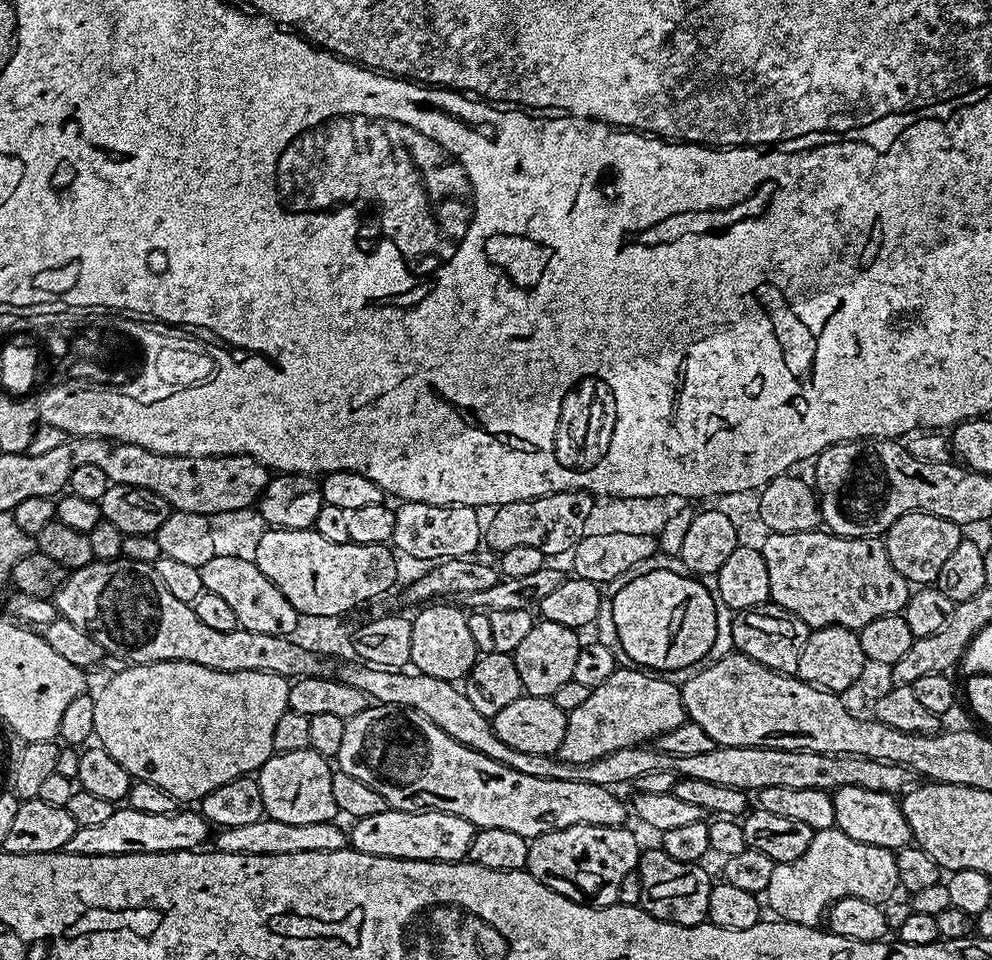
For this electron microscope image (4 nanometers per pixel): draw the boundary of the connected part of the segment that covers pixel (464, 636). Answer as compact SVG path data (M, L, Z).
M452 602L429 603L419 609L421 612L417 616L411 617L411 667L421 676L460 682L470 670L470 666L474 666L478 653L474 646L474 638L470 635L467 615L459 607L456 609L448 603Z

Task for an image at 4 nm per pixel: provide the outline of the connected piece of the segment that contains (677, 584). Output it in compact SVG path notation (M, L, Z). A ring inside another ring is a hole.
M660 568L657 572L643 572L636 574L641 574L641 576L633 575L631 579L624 582L629 582L629 584L621 583L619 585L621 588L617 590L616 596L611 597L612 617L621 653L625 657L628 655L633 660L629 660L633 665L644 670L655 670L660 674L672 674L668 672L676 672L679 668L689 667L688 669L691 669L693 666L699 665L705 659L703 656L716 644L718 600L713 589L709 585L708 588L704 585L707 583L680 570L671 572L668 568Z

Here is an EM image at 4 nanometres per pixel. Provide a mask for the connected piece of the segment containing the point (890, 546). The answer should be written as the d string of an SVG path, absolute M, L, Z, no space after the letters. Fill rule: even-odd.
M921 512L902 514L902 518L898 518L898 522L894 522L894 526L890 526L882 537L894 570L898 570L898 574L902 574L902 578L906 578L912 586L935 585L942 565L948 561L961 538L961 525Z

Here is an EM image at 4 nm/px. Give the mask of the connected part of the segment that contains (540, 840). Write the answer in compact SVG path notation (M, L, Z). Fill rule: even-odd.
M570 826L569 828L553 828L552 831L535 836L528 845L528 866L530 873L542 886L562 894L579 904L589 904L592 908L605 908L618 901L618 890L622 886L622 878L626 874L636 872L640 863L642 844L636 841L634 833L628 826Z

